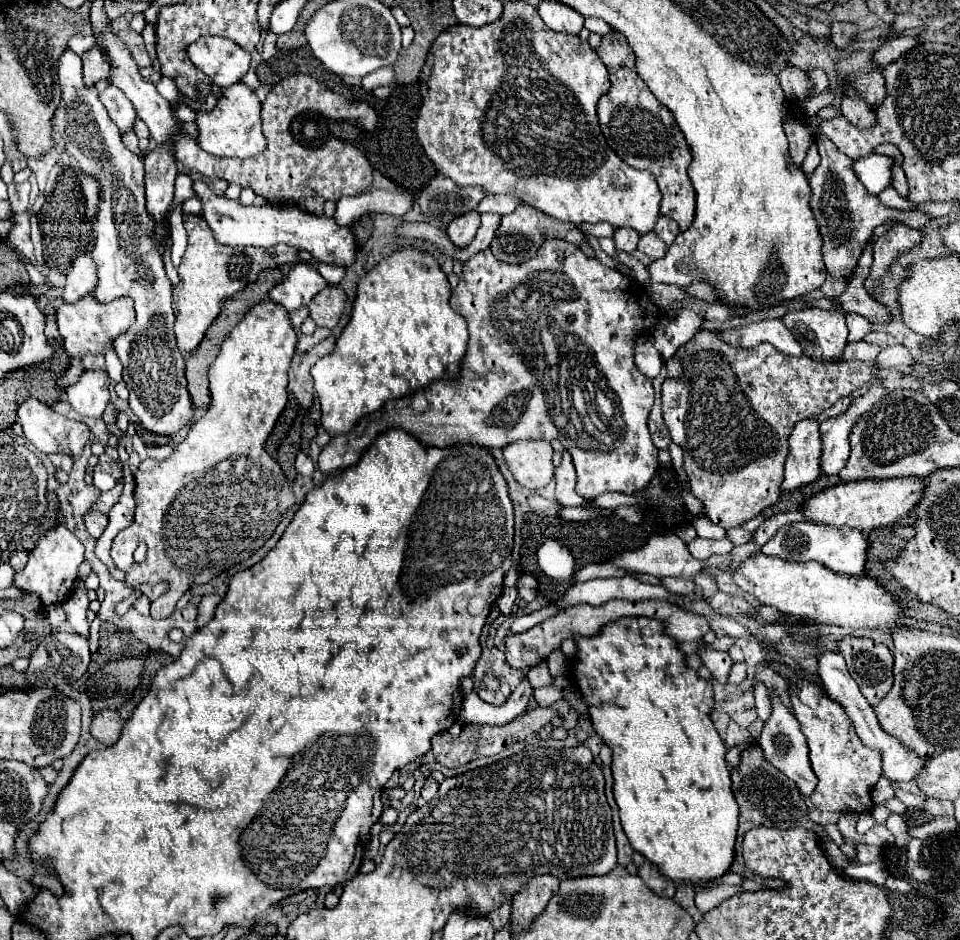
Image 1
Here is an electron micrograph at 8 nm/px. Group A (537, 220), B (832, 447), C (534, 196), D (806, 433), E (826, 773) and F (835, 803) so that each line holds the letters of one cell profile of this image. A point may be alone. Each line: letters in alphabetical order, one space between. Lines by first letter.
A
B
C
D
E F

